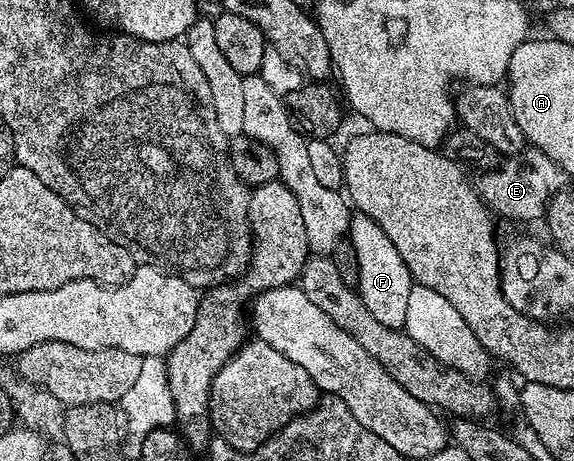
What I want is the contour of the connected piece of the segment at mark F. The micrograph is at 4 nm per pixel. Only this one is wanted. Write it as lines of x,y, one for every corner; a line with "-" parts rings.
351,215
348,239
352,250
356,250
358,263
356,291
364,306
368,306
376,322
381,322
389,328
405,329
408,318
408,294
416,285
410,276
408,266
404,266
404,258
400,258
396,246
388,242
388,234
384,234
384,230
380,230
380,226
376,226
376,222
367,216

